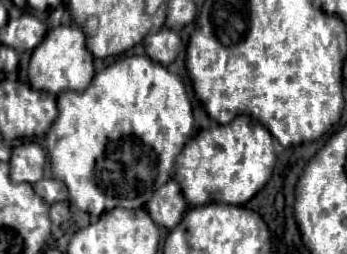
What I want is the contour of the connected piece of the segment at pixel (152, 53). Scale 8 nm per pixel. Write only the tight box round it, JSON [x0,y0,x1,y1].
[143,29,181,65]

